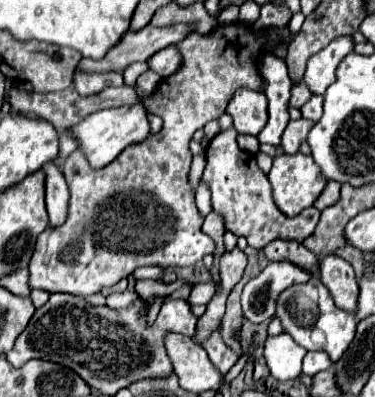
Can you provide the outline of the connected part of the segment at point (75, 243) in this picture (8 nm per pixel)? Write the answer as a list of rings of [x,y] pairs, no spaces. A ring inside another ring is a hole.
[[[230,23],[230,25],[218,25],[214,31],[202,35],[198,31],[188,33],[180,43],[176,43],[182,65],[176,73],[162,79],[156,91],[150,97],[142,99],[142,105],[150,111],[162,117],[164,125],[154,135],[150,133],[144,141],[134,143],[126,147],[110,165],[92,171],[88,167],[88,161],[80,151],[74,151],[64,167],[62,173],[66,177],[66,183],[70,187],[70,205],[68,205],[68,217],[58,227],[46,227],[42,235],[36,241],[34,255],[30,259],[30,283],[32,289],[44,289],[50,293],[62,291],[72,293],[80,297],[88,297],[94,293],[100,293],[104,287],[116,285],[120,279],[130,277],[138,267],[144,265],[196,265],[202,261],[204,255],[214,255],[216,243],[210,235],[202,233],[202,215],[198,213],[194,205],[194,193],[188,183],[188,171],[192,163],[192,153],[188,149],[188,143],[192,141],[192,135],[202,129],[208,121],[218,119],[228,99],[232,97],[232,91],[236,87],[248,87],[248,89],[260,89],[264,85],[264,77],[260,71],[260,55],[266,51],[272,51],[270,45],[270,33],[278,33],[284,47],[290,45],[292,33],[290,27],[266,27],[266,29],[252,29],[244,23]]]

